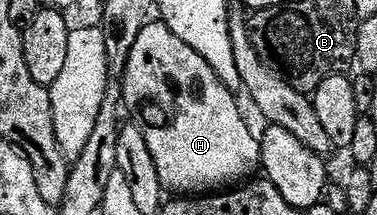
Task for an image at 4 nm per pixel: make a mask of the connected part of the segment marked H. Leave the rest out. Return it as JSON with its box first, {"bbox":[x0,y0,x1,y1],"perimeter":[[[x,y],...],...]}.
{"bbox":[124,22,262,198],"perimeter":[[[164,22],[145,25],[131,49],[131,58],[127,58],[124,107],[133,108],[132,119],[143,138],[147,138],[147,150],[151,150],[151,158],[155,158],[162,189],[169,191],[170,188],[173,194],[192,194],[201,198],[248,181],[248,176],[262,167],[260,139],[256,135],[253,137],[248,122],[241,117],[237,99],[223,82],[219,82],[215,70],[211,70],[211,66],[207,66],[207,62],[203,62],[203,58],[199,58],[199,54],[195,54],[195,50],[191,50],[191,46],[187,46],[187,42],[176,36]]]}

